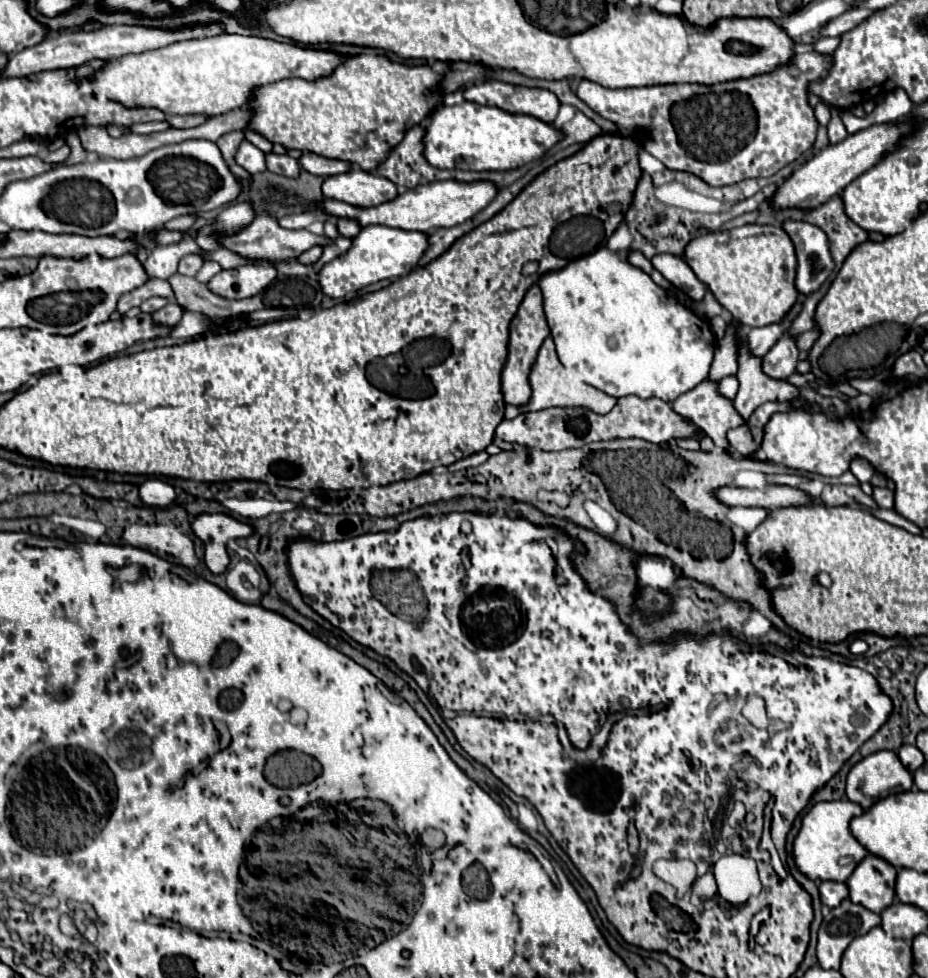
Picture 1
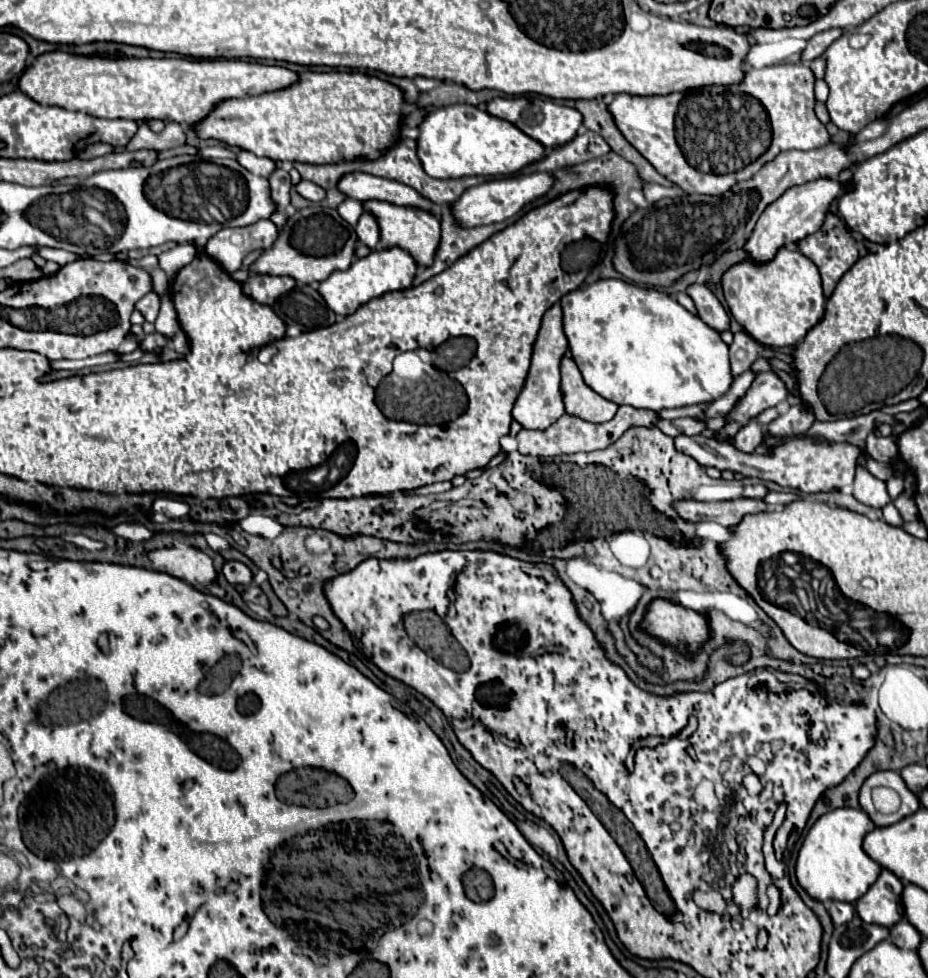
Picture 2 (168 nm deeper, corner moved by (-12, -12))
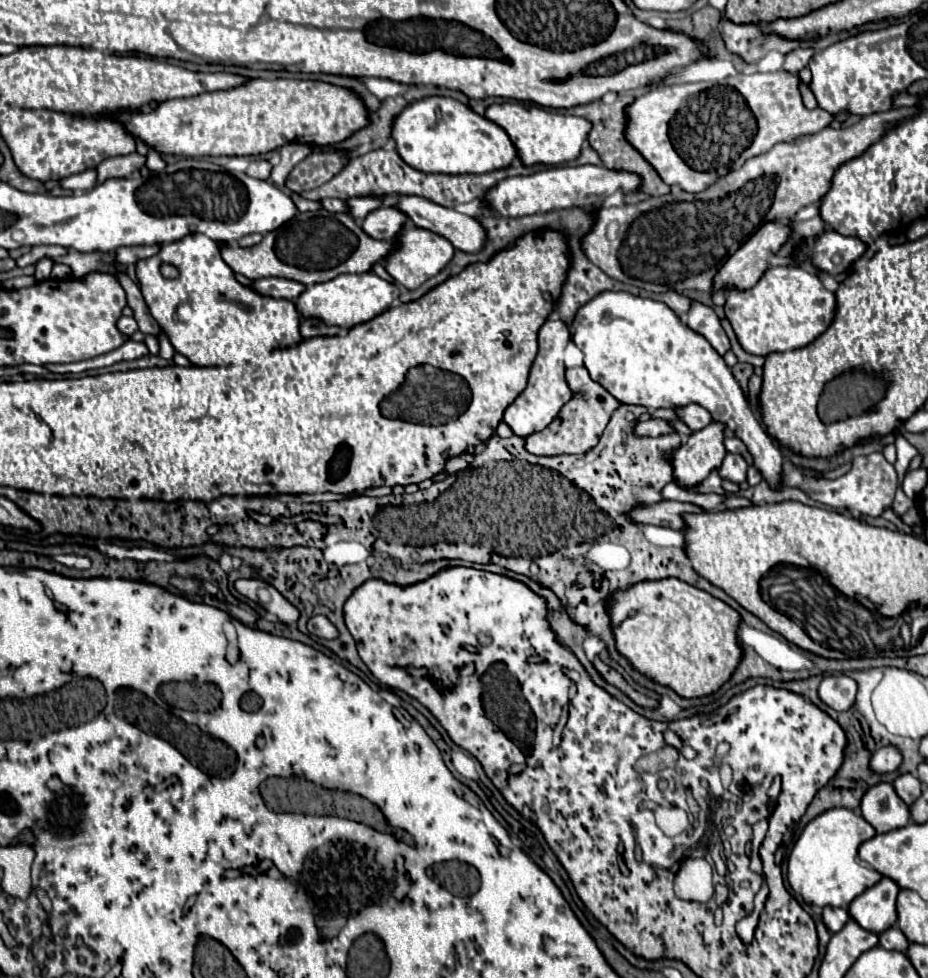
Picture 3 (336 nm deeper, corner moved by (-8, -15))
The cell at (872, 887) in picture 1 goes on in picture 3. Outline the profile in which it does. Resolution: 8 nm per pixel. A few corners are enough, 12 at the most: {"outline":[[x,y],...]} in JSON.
{"outline":[[882,877],[848,911],[878,935],[892,927],[900,887]]}

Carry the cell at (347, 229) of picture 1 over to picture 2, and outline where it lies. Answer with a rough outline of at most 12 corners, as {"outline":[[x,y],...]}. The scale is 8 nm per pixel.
{"outline":[[370,212],[358,220],[360,240],[374,248],[380,240],[378,222]]}

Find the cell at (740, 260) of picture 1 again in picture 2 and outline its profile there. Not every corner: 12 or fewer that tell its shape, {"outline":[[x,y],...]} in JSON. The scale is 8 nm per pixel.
{"outline":[[780,248],[722,276],[756,342],[798,344],[824,316],[816,264]]}

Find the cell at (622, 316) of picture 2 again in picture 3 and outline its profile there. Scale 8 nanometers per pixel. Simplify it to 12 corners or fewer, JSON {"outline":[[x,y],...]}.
{"outline":[[602,291],[572,321],[614,399],[698,403],[770,487],[782,455],[722,355],[662,301]]}

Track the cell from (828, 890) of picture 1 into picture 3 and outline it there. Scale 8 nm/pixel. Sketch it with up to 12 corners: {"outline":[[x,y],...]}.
{"outline":[[826,907],[826,927],[832,933],[840,931],[850,919],[846,909]]}

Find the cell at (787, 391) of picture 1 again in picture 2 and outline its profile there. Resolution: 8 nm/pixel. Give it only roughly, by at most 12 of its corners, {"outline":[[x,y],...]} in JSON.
{"outline":[[756,422],[734,436],[734,448],[752,454],[762,444]]}

